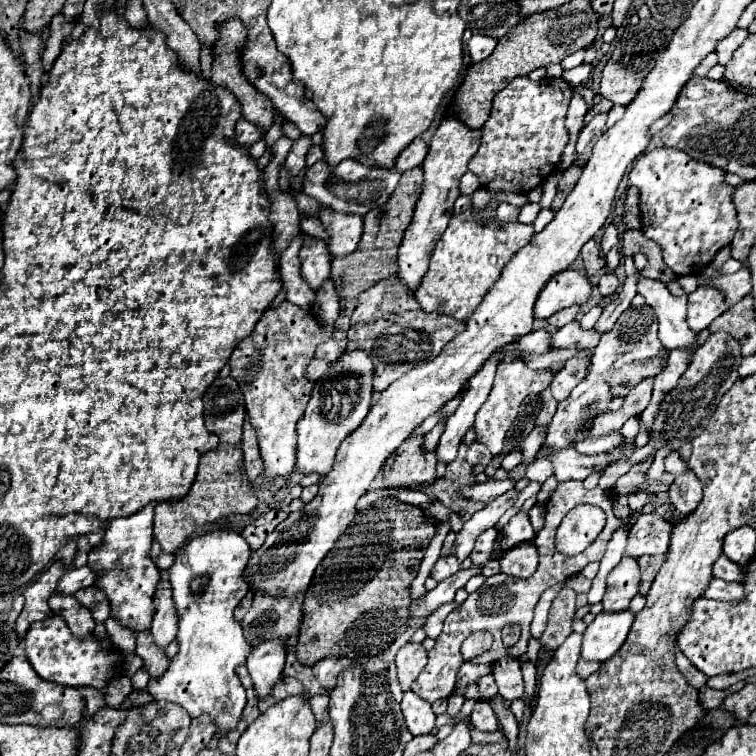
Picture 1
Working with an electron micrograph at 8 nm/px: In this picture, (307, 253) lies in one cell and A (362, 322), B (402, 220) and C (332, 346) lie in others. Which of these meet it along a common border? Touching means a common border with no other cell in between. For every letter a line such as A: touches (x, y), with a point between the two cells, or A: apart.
A: apart
B: touches (330, 268)
C: apart

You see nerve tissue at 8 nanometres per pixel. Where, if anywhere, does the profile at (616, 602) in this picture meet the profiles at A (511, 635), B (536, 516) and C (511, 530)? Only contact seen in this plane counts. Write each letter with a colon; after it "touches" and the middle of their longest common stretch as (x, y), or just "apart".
A: apart
B: apart
C: apart

